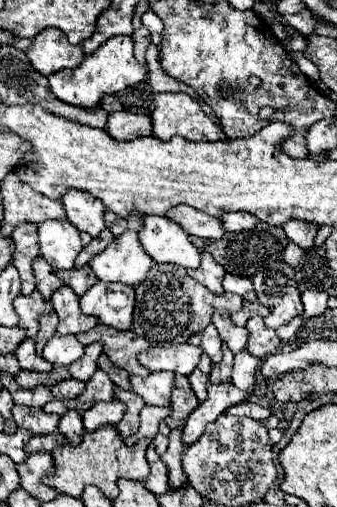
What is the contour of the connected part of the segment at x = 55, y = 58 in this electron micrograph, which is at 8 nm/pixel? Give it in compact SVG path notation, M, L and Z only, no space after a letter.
M43 29L27 49L27 57L35 71L49 77L61 69L77 67L85 55L81 45L71 45L63 31Z

